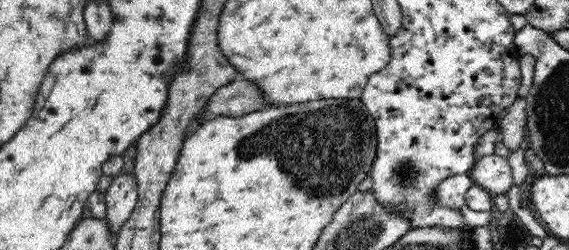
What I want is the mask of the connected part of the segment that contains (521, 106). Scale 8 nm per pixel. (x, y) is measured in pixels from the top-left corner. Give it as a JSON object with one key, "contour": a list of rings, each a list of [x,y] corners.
{"contour":[[[518,96],[515,102],[506,108],[499,116],[498,128],[500,129],[503,144],[512,153],[523,142],[523,133],[526,126],[527,103],[525,97]]]}

